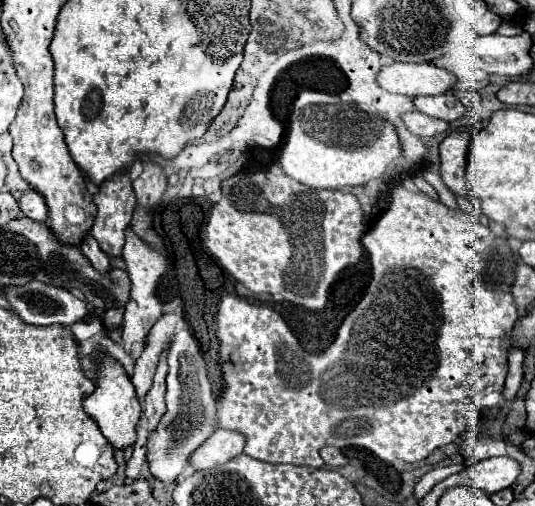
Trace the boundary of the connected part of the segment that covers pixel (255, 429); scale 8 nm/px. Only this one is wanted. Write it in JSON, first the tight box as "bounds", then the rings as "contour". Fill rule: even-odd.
{"bounds":[216,185,516,467],"contour":[[[398,185],[392,191],[392,203],[390,209],[378,219],[378,223],[362,237],[362,245],[368,253],[368,261],[372,267],[372,281],[366,289],[366,295],[362,301],[344,317],[344,321],[338,327],[338,351],[334,355],[322,355],[322,353],[310,353],[304,351],[300,341],[292,335],[290,327],[282,319],[280,313],[276,313],[272,307],[264,303],[250,303],[244,297],[238,295],[224,295],[218,303],[216,313],[216,335],[220,339],[220,357],[222,357],[222,371],[226,387],[222,389],[218,397],[218,421],[222,429],[236,429],[248,437],[244,453],[266,461],[266,463],[292,463],[292,465],[310,465],[310,467],[324,467],[322,457],[318,451],[324,445],[334,447],[364,447],[378,455],[382,461],[394,465],[398,461],[416,463],[426,459],[436,447],[444,447],[448,443],[454,443],[464,431],[468,423],[468,415],[474,421],[482,419],[482,413],[498,409],[500,399],[504,393],[504,379],[508,375],[508,333],[516,323],[516,305],[510,293],[510,285],[514,281],[514,267],[516,259],[510,251],[510,245],[504,237],[498,237],[490,227],[482,227],[480,223],[472,221],[462,209],[452,211],[444,207],[440,201],[432,201],[420,191],[408,191],[402,189],[404,185]]]}

